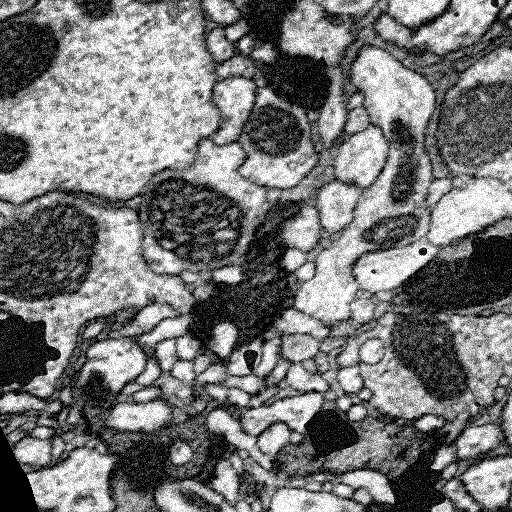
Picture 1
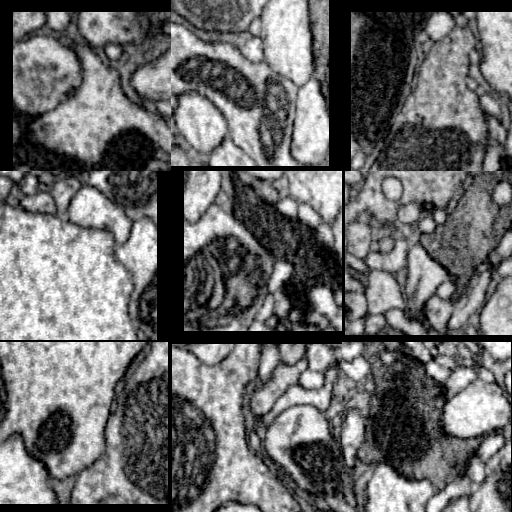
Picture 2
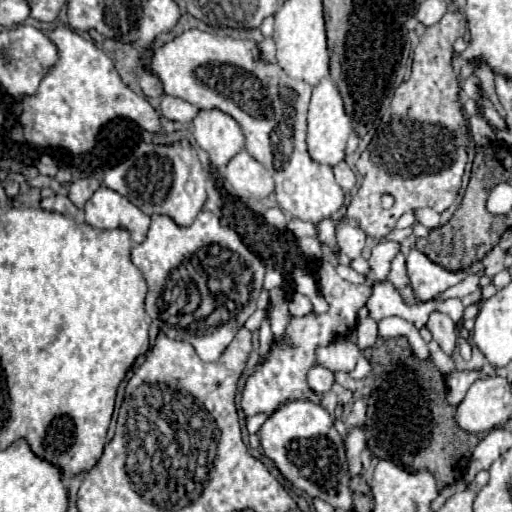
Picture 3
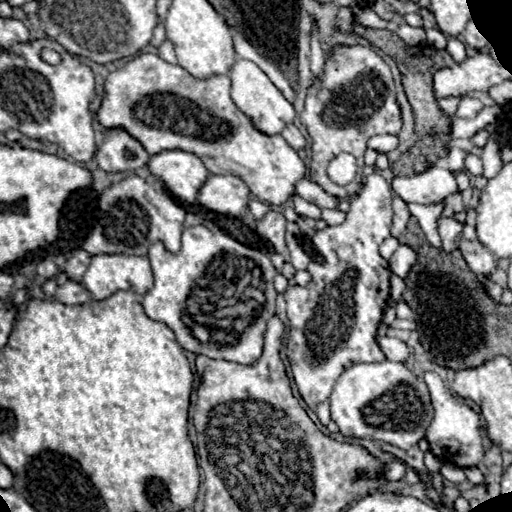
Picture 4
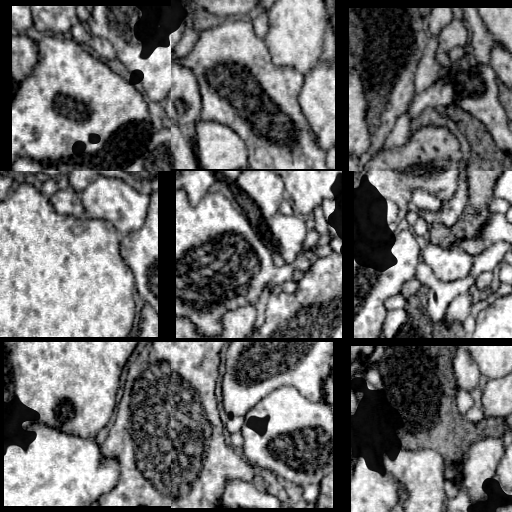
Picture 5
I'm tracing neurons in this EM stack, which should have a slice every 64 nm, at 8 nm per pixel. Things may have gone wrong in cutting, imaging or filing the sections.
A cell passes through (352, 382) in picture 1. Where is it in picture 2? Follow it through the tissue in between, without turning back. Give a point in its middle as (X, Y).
(410, 214)

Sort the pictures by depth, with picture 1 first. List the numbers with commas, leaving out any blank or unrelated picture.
1, 2, 3, 4, 5

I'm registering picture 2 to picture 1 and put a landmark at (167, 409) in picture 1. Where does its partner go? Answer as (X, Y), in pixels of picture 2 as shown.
(358, 400)

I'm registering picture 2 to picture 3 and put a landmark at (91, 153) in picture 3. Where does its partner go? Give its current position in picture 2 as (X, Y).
(103, 164)

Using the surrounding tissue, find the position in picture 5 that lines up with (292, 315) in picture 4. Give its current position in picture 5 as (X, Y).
(266, 321)

